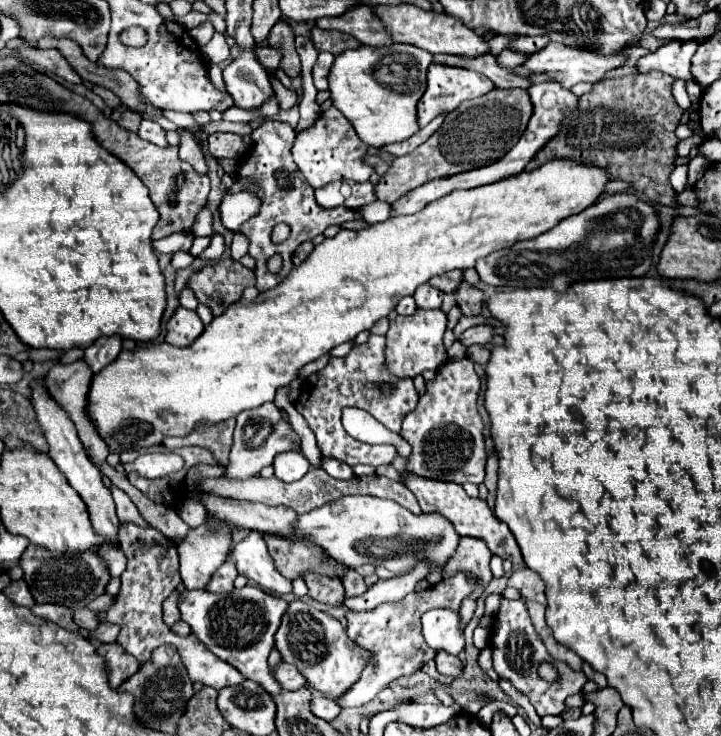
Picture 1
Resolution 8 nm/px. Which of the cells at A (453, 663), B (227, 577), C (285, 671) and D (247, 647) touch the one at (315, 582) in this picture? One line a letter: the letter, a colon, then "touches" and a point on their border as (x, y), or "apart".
A: apart
B: apart
C: apart
D: apart

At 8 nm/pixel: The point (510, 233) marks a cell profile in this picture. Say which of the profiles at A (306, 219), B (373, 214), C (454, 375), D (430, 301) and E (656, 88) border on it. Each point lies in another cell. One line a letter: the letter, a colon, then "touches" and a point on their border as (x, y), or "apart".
A: touches (280, 282)
B: touches (380, 222)
C: apart
D: touches (417, 287)
E: touches (573, 159)

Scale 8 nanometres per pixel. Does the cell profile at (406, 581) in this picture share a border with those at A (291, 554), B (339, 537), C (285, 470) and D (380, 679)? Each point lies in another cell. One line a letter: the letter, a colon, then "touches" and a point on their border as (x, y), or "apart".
A: apart
B: touches (409, 571)
C: apart
D: touches (380, 604)

